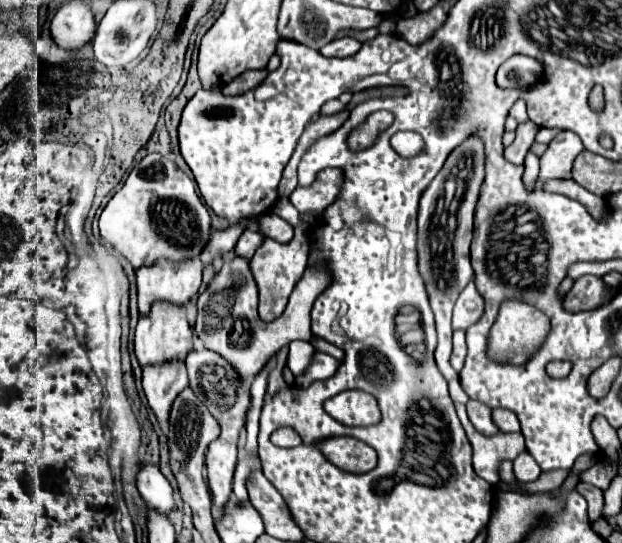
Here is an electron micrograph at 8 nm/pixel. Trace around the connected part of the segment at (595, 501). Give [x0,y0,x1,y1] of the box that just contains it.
[575,482,603,522]

